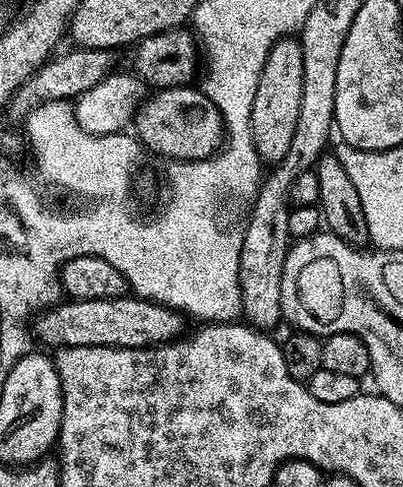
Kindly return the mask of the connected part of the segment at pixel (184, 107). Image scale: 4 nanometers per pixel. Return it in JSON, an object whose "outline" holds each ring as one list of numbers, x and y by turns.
{"outline":[[190,84,175,85,171,89,152,92,134,115,133,129,138,140,146,148,148,145,153,152,167,157,166,159,206,159,212,156,225,140,223,117,219,114,218,107,203,94,202,88,191,88]]}

